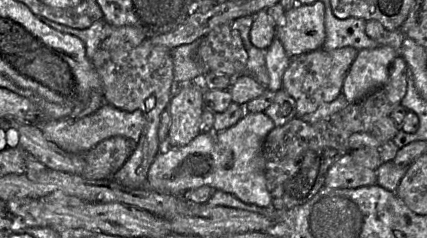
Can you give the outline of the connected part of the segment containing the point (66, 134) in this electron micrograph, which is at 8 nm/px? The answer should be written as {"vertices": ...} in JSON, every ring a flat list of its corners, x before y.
{"vertices":[[104,103,93,114,79,118,65,118,58,121,48,121,41,125,41,130,47,140,57,145,63,151,80,154,93,149,100,142,115,136,122,136,137,144,146,125,144,113,141,110,127,112,114,105]]}

